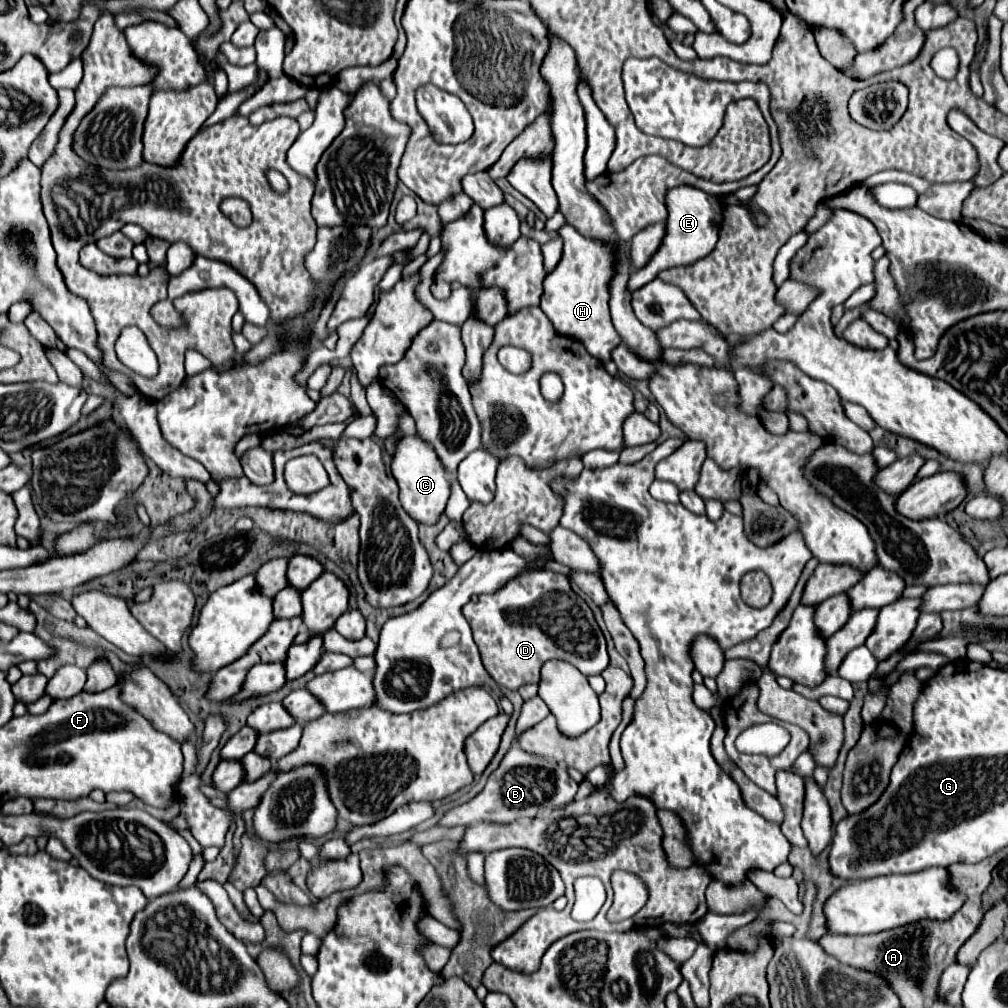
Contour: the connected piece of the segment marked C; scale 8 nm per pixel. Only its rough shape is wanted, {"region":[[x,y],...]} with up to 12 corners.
{"region":[[402,436],[390,468],[416,522],[436,524],[450,480],[432,444]]}

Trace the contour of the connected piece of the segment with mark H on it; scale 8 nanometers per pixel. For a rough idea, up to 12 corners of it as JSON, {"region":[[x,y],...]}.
{"region":[[568,224],[540,308],[606,364],[612,248]]}

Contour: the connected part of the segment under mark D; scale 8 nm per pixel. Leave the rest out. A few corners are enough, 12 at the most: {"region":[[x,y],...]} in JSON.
{"region":[[530,570],[462,608],[510,690],[546,660],[584,676],[606,640],[570,580]]}

